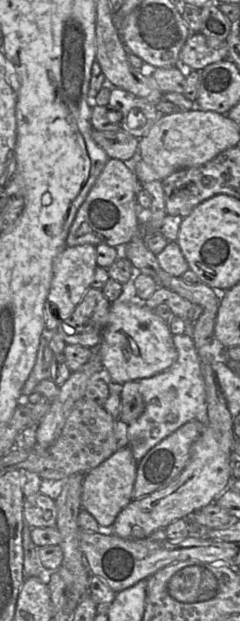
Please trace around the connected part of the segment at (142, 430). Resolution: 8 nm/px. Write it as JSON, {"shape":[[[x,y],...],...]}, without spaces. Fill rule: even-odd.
{"shape":[[[188,334],[173,335],[173,342],[178,356],[175,363],[165,371],[152,377],[143,378],[138,381],[139,391],[142,395],[145,409],[136,420],[128,424],[128,445],[137,463],[145,454],[161,442],[164,438],[171,435],[185,423],[198,420],[203,424],[208,424],[206,417],[206,390],[204,377],[201,371],[200,357],[195,348],[192,337]]]}

